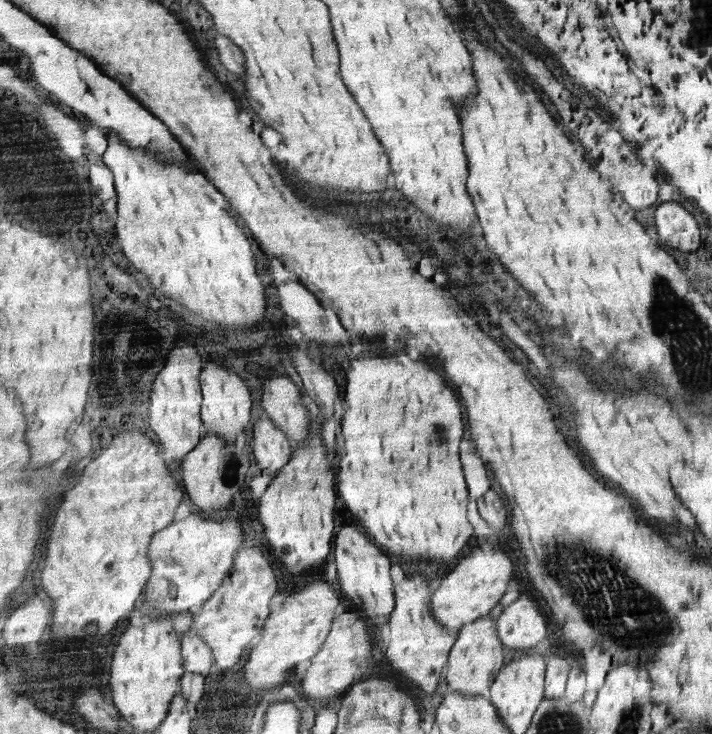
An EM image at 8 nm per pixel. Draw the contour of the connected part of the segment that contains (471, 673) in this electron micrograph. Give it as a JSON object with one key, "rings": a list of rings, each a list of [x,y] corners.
{"rings":[[[485,615],[470,625],[465,625],[458,635],[452,648],[448,664],[447,684],[450,690],[464,695],[490,696],[491,687],[508,663],[510,654],[504,646],[503,639],[498,635],[498,620]]]}

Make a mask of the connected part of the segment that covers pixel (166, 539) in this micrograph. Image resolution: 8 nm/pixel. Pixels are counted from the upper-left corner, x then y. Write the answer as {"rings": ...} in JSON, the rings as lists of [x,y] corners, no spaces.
{"rings":[[[233,511],[220,516],[205,516],[201,512],[174,521],[166,529],[154,534],[150,544],[150,557],[154,564],[143,600],[153,604],[156,611],[175,616],[189,613],[195,606],[203,606],[214,596],[231,574],[237,550],[244,546],[247,534],[241,518]]]}

